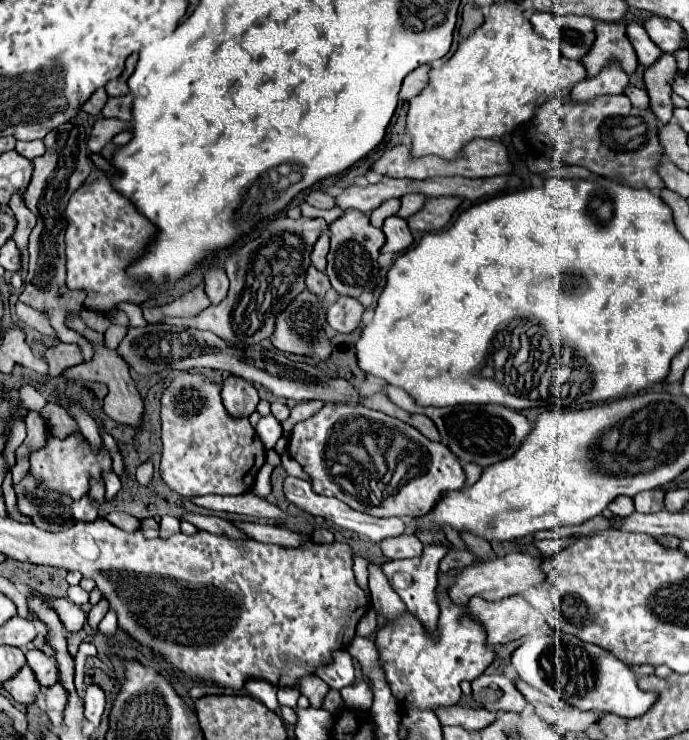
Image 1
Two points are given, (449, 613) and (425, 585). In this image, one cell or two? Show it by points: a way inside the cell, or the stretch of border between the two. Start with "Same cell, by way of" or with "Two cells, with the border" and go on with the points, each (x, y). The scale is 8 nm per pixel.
Two cells, with the border (407, 612), (413, 614), (421, 622), (425, 633), (428, 633), (430, 636), (437, 635), (440, 617), (440, 605), (438, 604), (436, 594), (438, 589)

